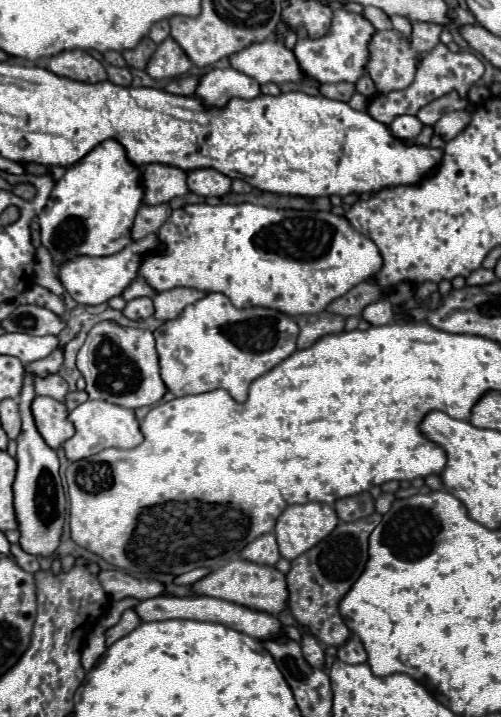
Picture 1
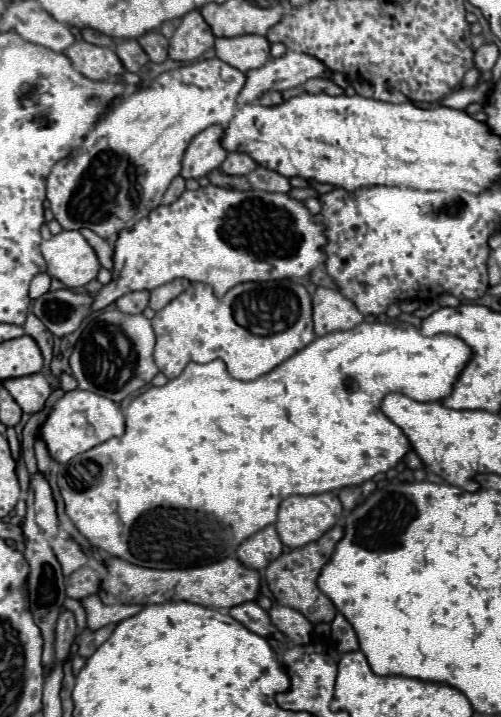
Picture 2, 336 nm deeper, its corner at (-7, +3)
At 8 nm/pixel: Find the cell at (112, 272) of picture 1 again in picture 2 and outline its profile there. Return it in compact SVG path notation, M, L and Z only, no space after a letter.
M59 232L41 242L41 252L49 276L61 280L67 288L83 288L101 270L95 250L81 232Z

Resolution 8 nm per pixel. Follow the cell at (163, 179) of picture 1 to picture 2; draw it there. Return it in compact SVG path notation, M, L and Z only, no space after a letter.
M211 126L197 134L185 150L179 176L183 176L185 180L199 180L201 176L207 176L211 170L219 168L227 156L227 152L219 144L219 136L223 136L221 126Z

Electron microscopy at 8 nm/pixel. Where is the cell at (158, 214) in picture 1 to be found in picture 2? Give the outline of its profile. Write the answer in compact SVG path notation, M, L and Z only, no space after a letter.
M177 176L177 178L171 182L171 186L167 188L161 204L171 204L171 202L175 202L175 200L183 194L183 190L185 190L185 180L183 180L181 176Z

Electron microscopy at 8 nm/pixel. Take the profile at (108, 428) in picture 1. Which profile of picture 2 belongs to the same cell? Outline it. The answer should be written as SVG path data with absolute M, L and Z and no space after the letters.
M73 390L63 394L39 430L41 438L49 448L49 454L59 464L67 464L77 454L87 452L109 438L123 436L123 432L125 432L125 416L121 408L113 400L107 400L95 392L85 390Z

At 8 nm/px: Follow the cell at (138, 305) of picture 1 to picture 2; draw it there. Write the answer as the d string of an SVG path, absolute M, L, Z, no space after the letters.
M147 290L129 292L115 302L115 306L127 314L141 314L147 308L147 304L149 304L149 292Z

